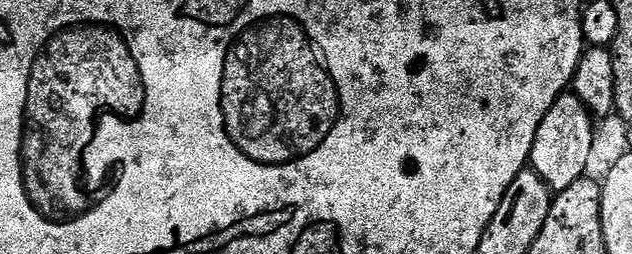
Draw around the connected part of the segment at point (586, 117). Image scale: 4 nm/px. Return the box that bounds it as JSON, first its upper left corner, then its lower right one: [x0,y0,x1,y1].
[530,94,594,191]

